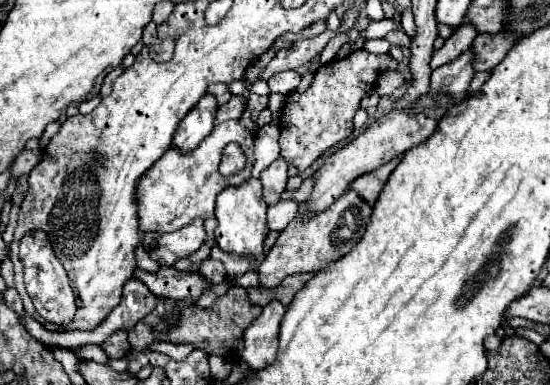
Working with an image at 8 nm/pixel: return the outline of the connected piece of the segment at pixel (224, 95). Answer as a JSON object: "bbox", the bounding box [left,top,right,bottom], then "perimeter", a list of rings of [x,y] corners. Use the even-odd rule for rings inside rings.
{"bbox":[208,84,232,106],"perimeter":[[[210,84],[208,86],[208,92],[216,98],[218,106],[224,106],[232,98],[232,94],[230,94],[230,90],[228,90],[226,84]]]}

